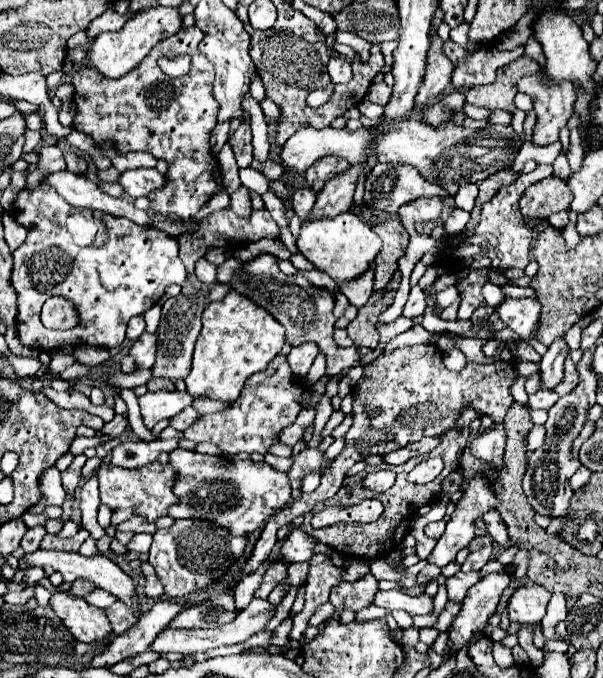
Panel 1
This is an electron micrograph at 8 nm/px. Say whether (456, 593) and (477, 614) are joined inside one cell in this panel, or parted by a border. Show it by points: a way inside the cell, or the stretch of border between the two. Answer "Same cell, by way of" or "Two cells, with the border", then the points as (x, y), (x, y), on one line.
Two cells, with the border (461, 603), (464, 601), (464, 598), (466, 597), (468, 590), (472, 586), (474, 586), (474, 584), (477, 584), (482, 578), (484, 578), (485, 575)

